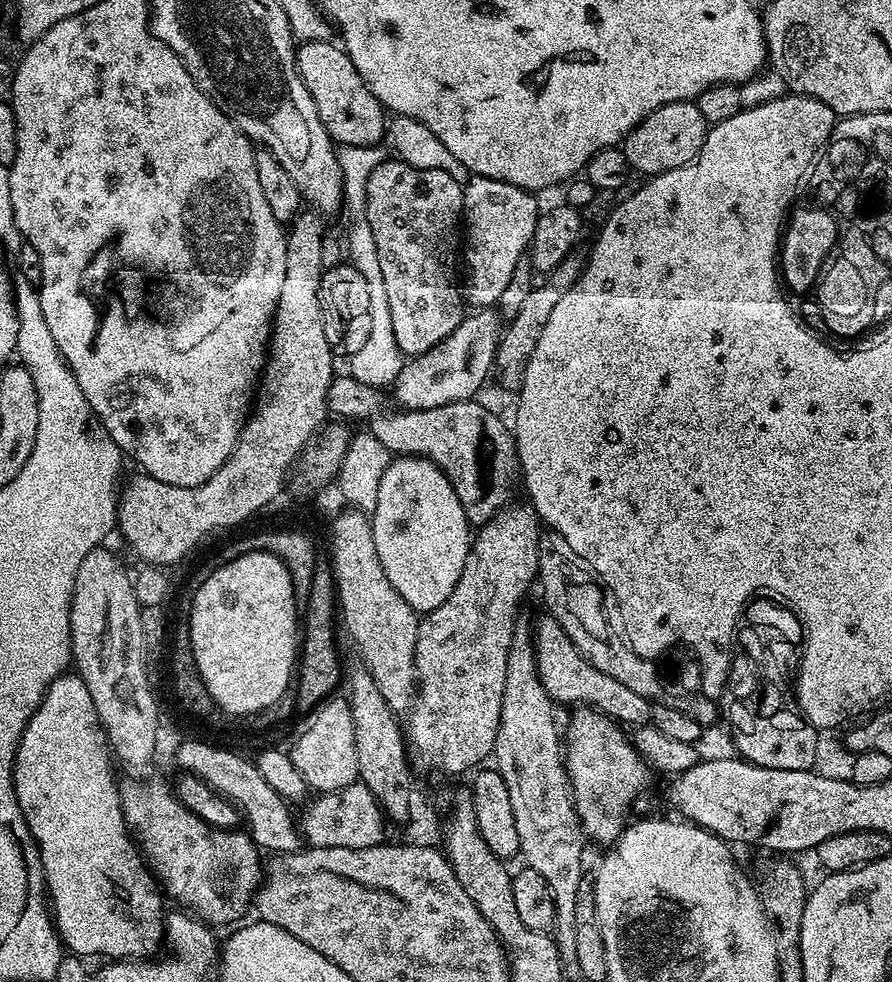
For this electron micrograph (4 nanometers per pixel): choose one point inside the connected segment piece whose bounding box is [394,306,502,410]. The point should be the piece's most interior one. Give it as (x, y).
(454, 370)

